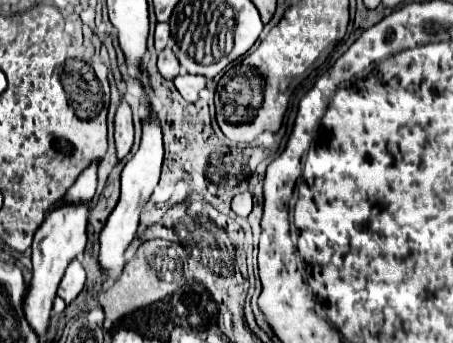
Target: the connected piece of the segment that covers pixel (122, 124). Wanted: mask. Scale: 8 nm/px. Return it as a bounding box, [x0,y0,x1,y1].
[115,101,133,159]

